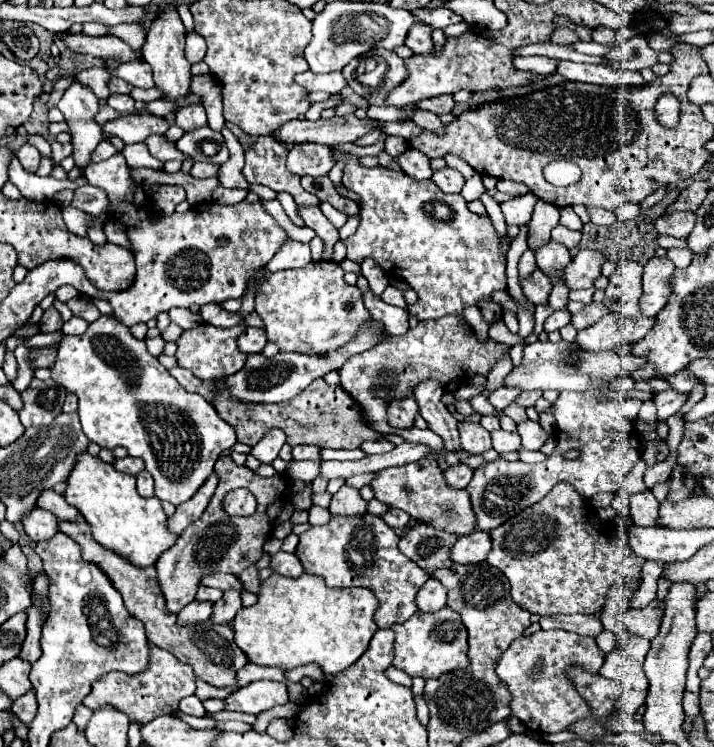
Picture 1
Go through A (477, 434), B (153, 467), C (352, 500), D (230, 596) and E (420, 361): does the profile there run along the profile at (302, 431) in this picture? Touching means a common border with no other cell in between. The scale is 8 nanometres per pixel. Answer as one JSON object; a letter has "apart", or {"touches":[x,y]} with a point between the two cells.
{"A":"apart","B":{"touches":[224,420]},"C":"apart","D":"apart","E":{"touches":[359,411]}}

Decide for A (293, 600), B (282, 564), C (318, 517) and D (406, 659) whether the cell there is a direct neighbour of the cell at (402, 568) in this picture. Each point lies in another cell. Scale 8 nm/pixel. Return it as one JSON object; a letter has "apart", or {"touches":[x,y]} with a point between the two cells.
{"A":{"touches":[350,586]},"B":{"touches":[300,561]},"C":{"touches":[323,524]},"D":{"touches":[405,620]}}

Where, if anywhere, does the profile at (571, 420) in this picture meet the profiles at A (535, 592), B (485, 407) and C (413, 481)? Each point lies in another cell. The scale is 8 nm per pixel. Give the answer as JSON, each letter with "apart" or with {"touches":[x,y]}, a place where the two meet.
{"A":{"touches":[541,499]},"B":"apart","C":{"touches":[472,508]}}

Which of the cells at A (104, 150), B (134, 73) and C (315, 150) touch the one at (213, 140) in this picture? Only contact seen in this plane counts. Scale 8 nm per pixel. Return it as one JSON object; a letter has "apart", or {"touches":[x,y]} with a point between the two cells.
{"A":"apart","B":"apart","C":"apart"}

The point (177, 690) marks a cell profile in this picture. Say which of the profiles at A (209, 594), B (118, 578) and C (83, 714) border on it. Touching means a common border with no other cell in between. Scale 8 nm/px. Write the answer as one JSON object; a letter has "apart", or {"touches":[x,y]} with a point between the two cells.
{"A":"apart","B":{"touches":[177,658]},"C":{"touches":[87,706]}}

